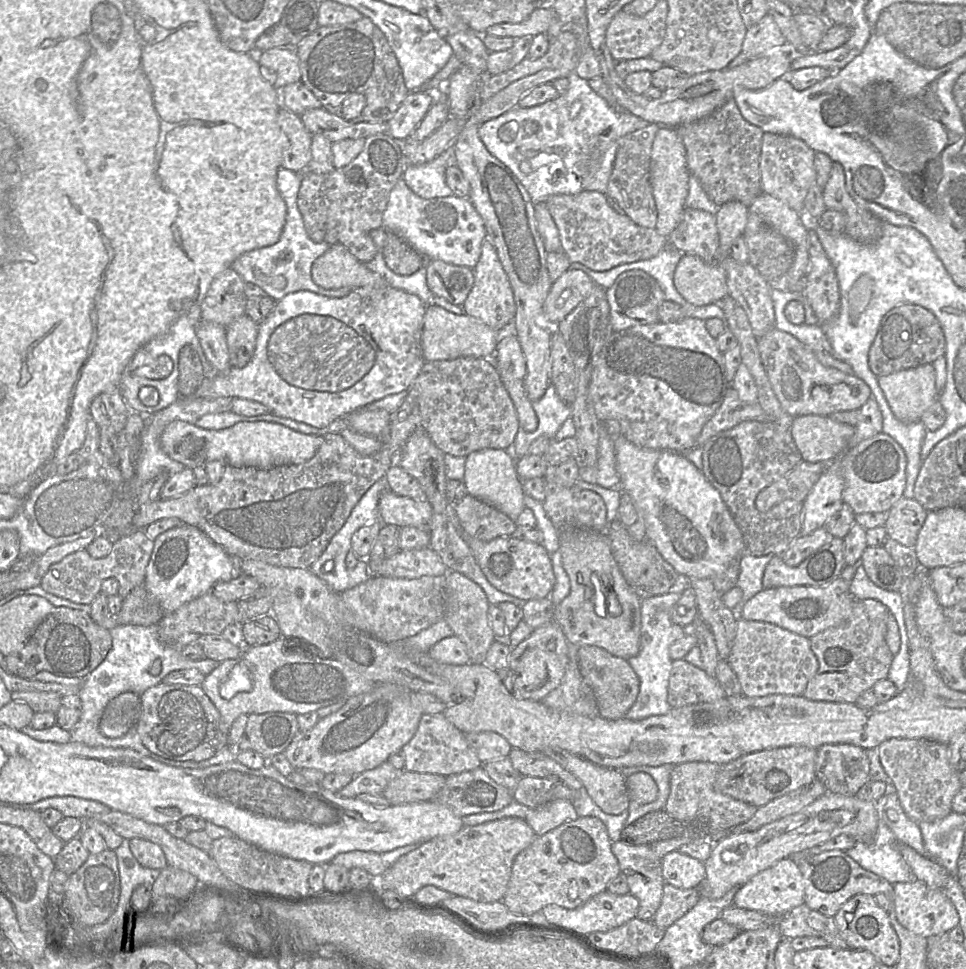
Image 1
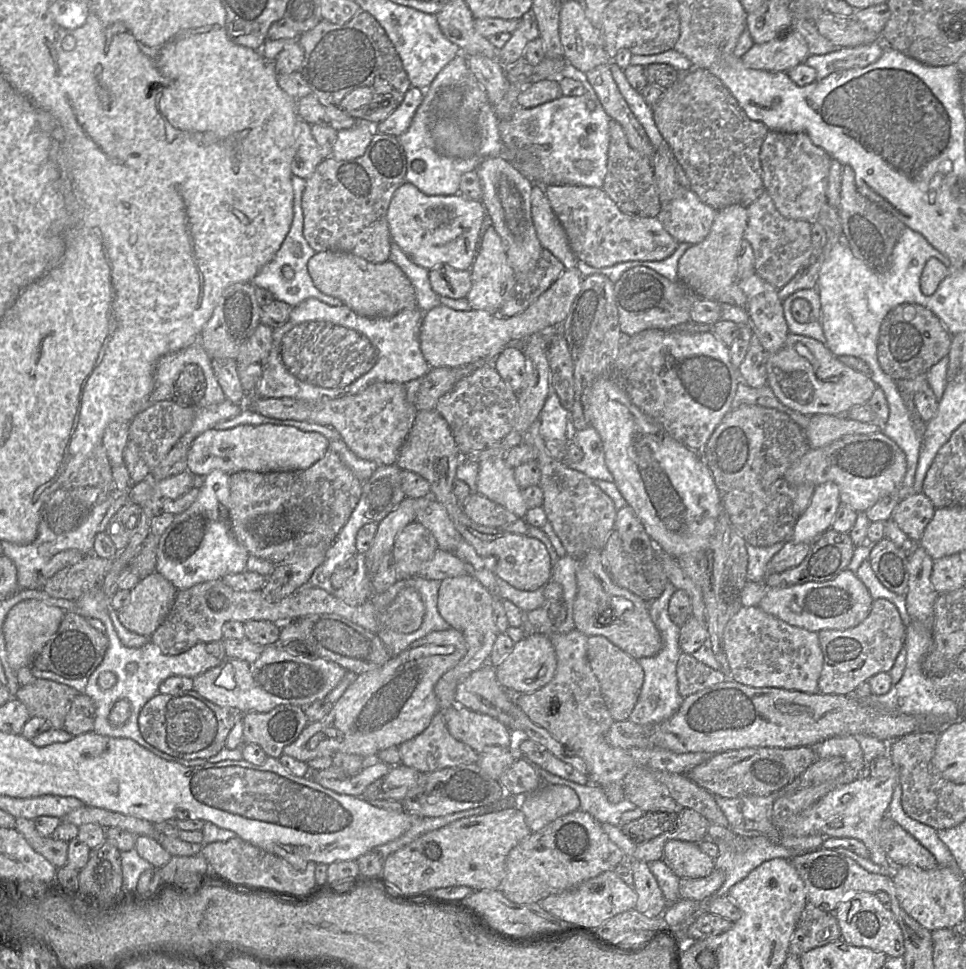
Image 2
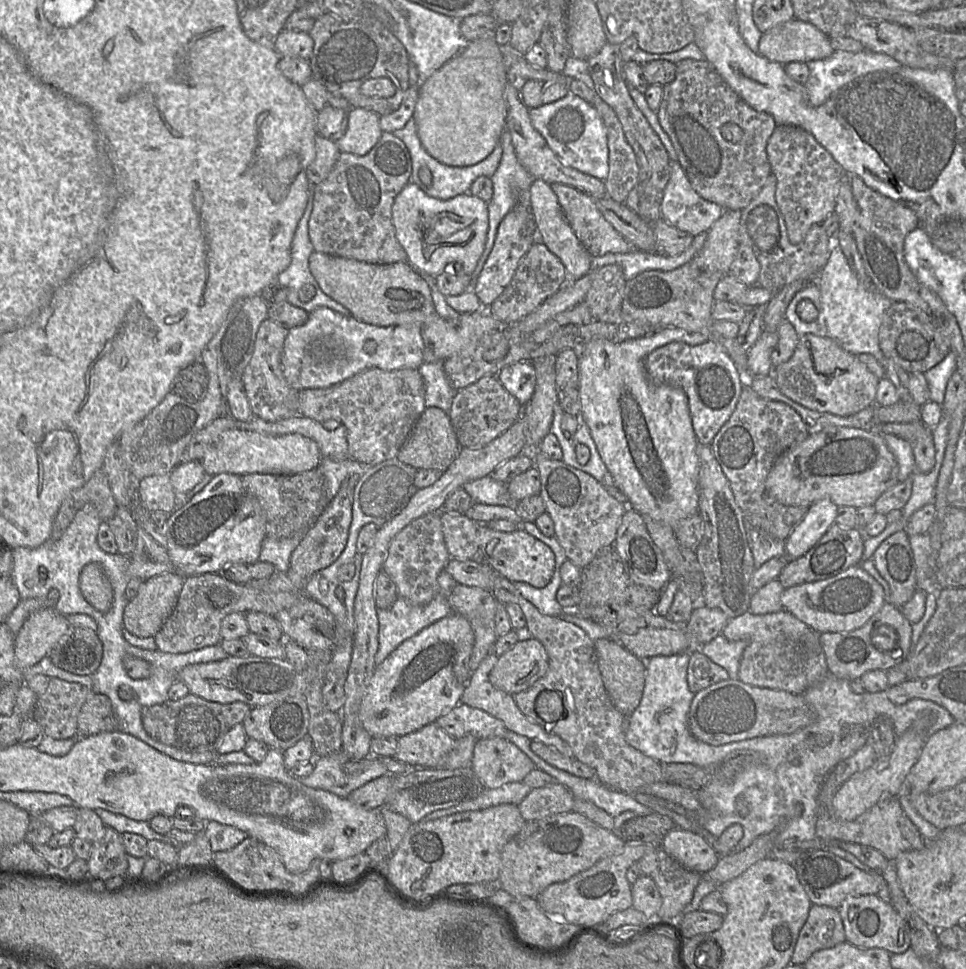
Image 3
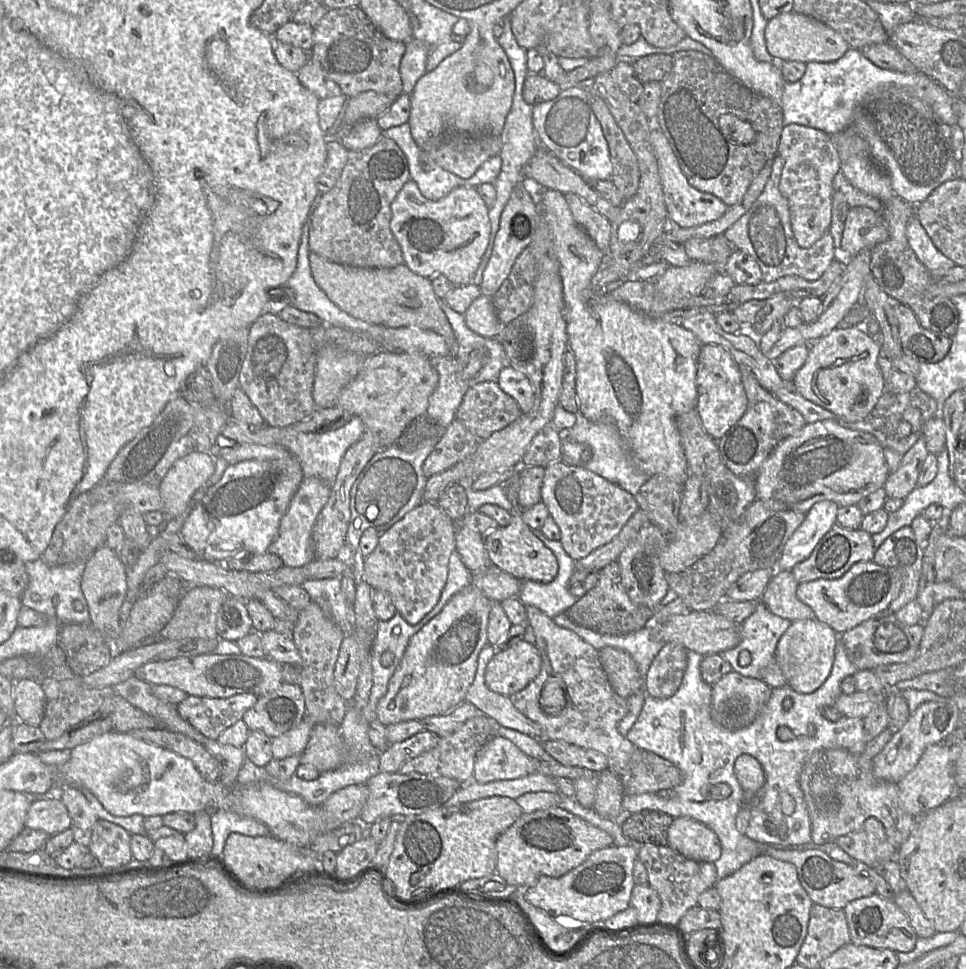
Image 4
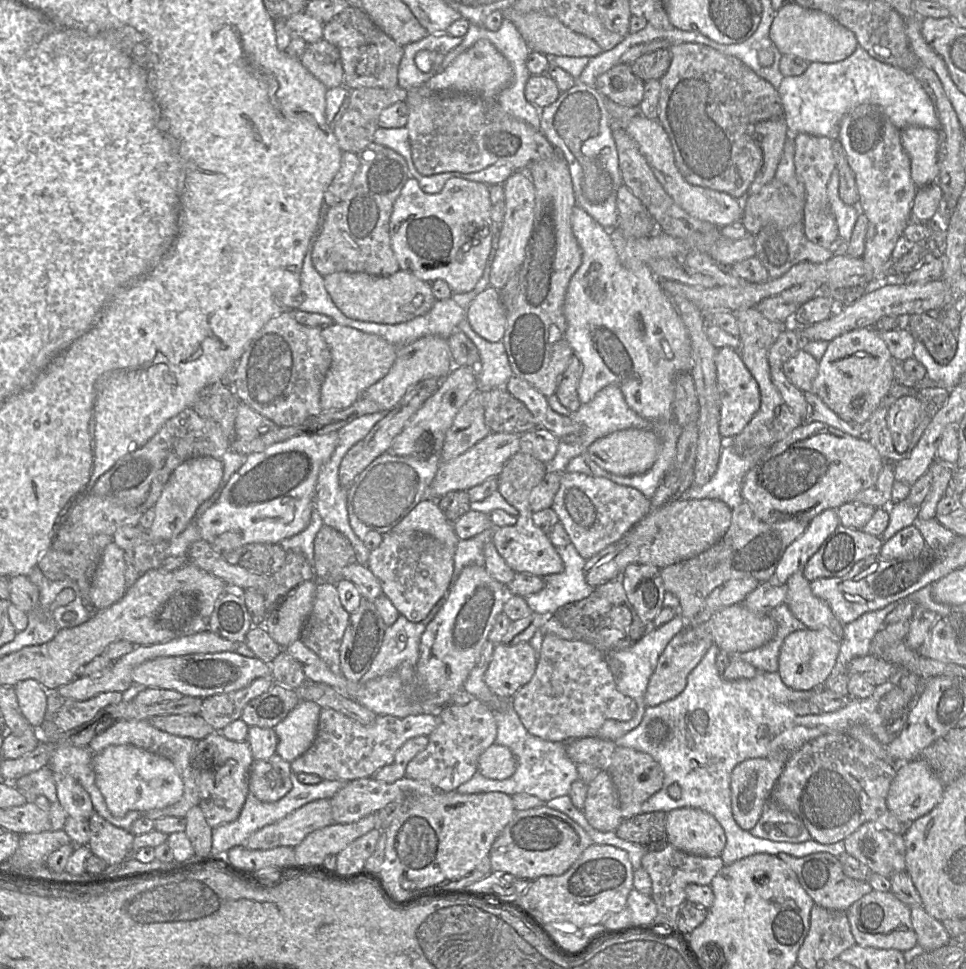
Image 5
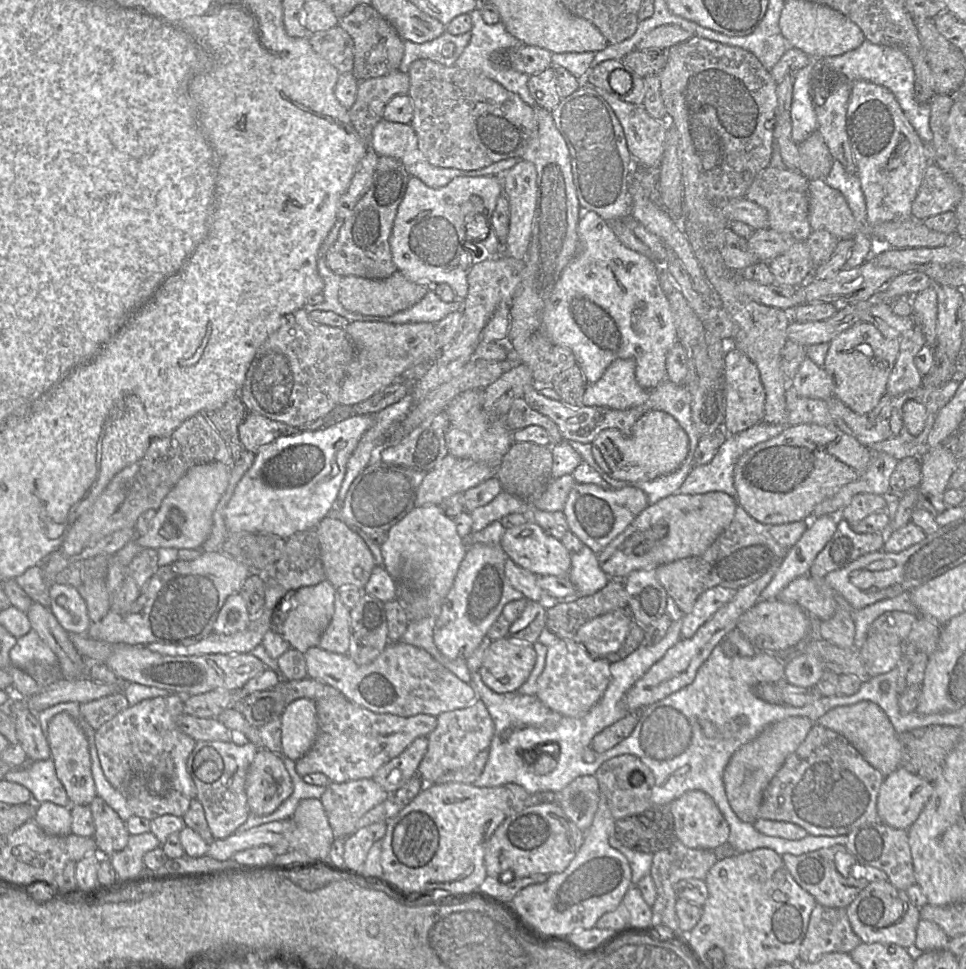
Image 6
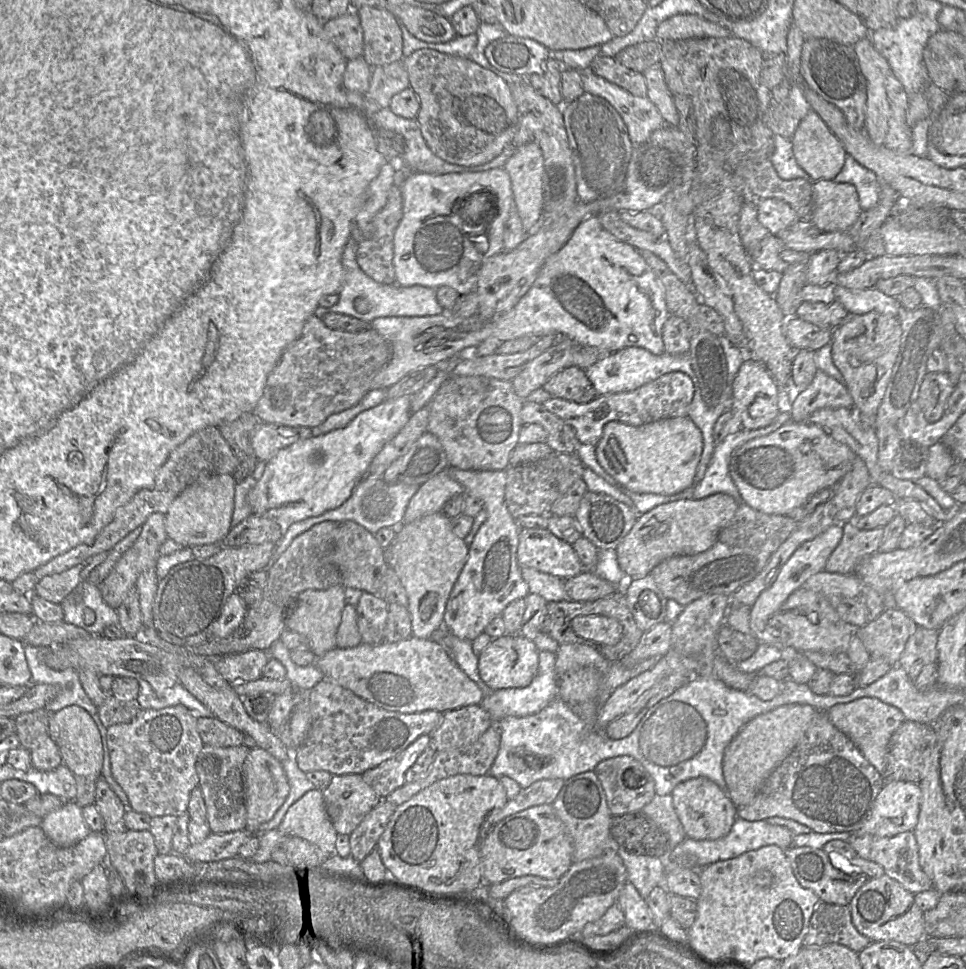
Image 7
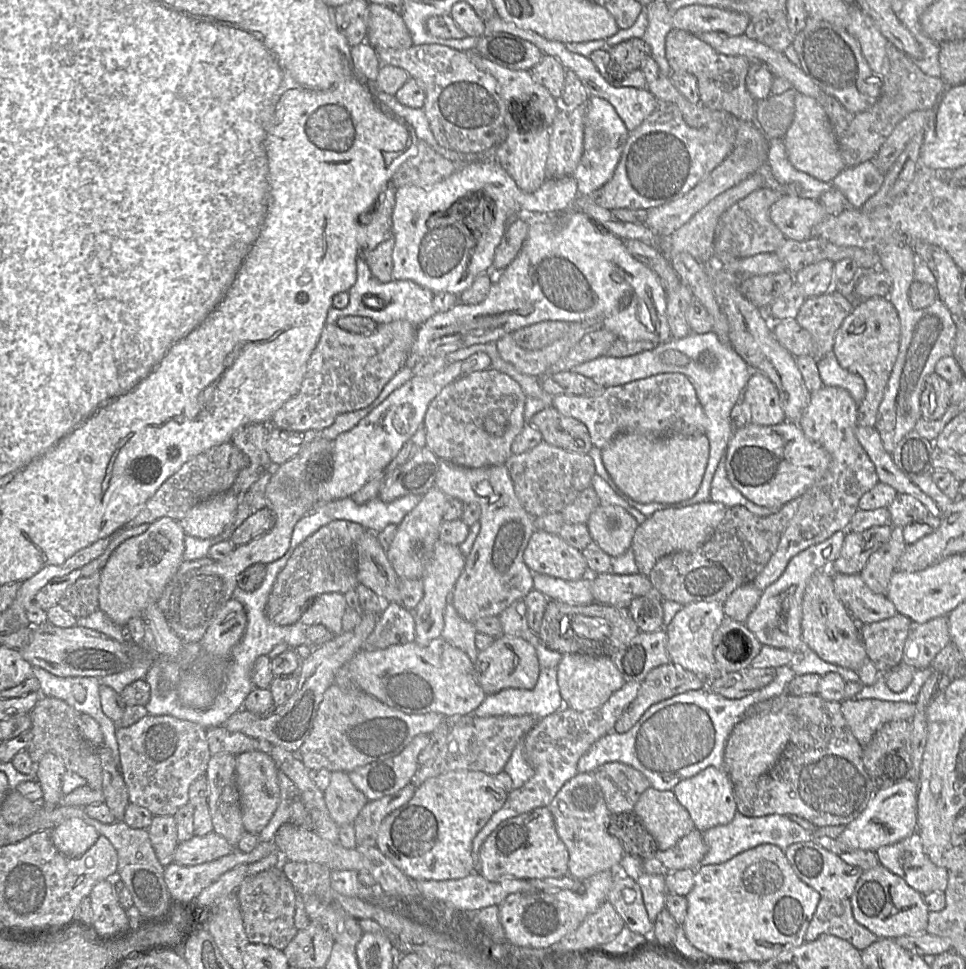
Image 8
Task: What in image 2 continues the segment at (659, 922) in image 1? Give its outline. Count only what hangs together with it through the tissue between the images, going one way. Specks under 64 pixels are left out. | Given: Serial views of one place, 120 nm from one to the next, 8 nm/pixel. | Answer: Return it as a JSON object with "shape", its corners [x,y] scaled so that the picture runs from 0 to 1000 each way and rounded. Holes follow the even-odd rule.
{"shape":[[[742,896],[727,906],[705,906],[703,909],[704,928],[714,928],[723,932],[739,925],[751,908],[751,901]]]}

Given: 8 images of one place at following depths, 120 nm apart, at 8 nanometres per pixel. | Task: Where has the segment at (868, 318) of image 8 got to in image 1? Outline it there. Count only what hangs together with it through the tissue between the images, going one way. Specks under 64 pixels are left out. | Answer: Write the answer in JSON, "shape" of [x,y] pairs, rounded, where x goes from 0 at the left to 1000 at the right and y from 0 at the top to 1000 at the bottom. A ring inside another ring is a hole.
{"shape":[[[800,338],[784,350],[784,356],[800,404],[811,423],[821,430],[889,423],[903,409],[892,391],[853,378],[839,359],[819,345]]]}

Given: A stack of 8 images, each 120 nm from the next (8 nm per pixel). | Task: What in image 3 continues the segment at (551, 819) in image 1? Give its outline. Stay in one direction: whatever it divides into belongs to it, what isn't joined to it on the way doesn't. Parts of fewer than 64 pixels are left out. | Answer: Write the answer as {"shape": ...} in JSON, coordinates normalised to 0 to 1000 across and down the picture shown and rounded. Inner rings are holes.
{"shape":[[[576,808],[551,814],[536,833],[546,848],[593,837],[594,826],[592,817],[586,811]]]}

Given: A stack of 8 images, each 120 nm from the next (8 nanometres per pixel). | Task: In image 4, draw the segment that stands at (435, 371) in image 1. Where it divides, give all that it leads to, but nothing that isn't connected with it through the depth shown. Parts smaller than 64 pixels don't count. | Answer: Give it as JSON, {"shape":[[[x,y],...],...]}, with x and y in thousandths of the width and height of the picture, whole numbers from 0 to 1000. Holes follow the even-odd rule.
{"shape":[[[504,393],[487,395],[473,422],[472,432],[474,432],[494,454],[499,455],[531,437],[540,427],[541,425],[535,415],[518,400],[516,394]]]}

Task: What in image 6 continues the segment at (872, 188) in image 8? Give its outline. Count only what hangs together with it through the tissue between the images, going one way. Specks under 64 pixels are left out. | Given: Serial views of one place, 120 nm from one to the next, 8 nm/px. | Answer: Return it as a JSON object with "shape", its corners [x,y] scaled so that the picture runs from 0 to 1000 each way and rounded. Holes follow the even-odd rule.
{"shape":[[[863,165],[854,188],[873,200],[887,231],[894,232],[896,211],[889,182],[886,179],[878,179],[870,167]]]}

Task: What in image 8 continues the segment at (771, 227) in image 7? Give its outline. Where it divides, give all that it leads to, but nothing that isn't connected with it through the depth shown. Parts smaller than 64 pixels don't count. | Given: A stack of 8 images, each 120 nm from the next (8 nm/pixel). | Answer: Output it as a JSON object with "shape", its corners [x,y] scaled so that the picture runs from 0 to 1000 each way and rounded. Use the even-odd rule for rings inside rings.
{"shape":[[[810,202],[797,215],[797,225],[814,247],[833,249],[841,245],[841,236],[857,223],[845,205]]]}

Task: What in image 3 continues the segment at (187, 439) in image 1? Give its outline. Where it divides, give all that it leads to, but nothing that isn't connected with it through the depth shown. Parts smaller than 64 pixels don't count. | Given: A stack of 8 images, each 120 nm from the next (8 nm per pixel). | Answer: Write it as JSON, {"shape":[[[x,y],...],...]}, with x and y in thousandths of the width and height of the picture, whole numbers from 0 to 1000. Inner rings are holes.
{"shape":[[[244,442],[230,447],[207,477],[213,489],[252,491],[259,488],[306,489],[327,483],[332,474],[328,457],[314,449],[278,449]]]}

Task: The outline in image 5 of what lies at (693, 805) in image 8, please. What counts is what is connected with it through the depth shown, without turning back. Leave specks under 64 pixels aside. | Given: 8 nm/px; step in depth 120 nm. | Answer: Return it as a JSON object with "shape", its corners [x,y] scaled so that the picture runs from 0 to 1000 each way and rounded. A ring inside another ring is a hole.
{"shape":[[[701,834],[690,839],[693,871],[717,882],[743,884],[752,863],[743,847],[722,834]]]}

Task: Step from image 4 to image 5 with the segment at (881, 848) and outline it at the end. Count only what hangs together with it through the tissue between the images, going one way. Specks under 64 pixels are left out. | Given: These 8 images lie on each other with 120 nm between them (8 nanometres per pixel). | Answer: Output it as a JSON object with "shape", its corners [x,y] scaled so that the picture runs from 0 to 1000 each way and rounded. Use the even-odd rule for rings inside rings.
{"shape":[[[905,848],[893,849],[886,858],[874,866],[875,879],[895,892],[905,901],[917,906],[938,899],[938,874],[936,862],[927,861]]]}

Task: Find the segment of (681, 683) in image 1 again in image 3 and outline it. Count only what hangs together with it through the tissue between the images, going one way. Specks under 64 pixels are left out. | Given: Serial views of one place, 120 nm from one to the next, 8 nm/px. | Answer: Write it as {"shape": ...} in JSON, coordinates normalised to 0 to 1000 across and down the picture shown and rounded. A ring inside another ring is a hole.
{"shape":[[[725,670],[714,672],[711,705],[715,714],[722,716],[726,712],[753,701],[755,701],[754,693],[730,677]]]}

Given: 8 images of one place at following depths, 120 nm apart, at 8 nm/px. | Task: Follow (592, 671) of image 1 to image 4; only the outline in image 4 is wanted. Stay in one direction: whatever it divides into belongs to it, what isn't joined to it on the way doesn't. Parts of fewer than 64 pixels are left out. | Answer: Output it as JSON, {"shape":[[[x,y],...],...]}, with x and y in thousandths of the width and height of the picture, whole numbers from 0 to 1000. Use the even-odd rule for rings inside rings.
{"shape":[[[627,667],[620,671],[620,680],[629,704],[639,717],[649,721],[667,711],[667,701],[649,673]]]}

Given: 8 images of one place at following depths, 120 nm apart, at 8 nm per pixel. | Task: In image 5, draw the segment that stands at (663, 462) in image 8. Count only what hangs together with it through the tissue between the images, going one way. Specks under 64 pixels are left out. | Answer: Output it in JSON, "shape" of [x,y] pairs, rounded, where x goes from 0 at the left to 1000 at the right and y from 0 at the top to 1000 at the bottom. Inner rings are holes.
{"shape":[[[647,443],[615,455],[607,465],[612,475],[624,485],[641,491],[666,489],[678,478],[683,464],[681,450],[674,444]]]}

